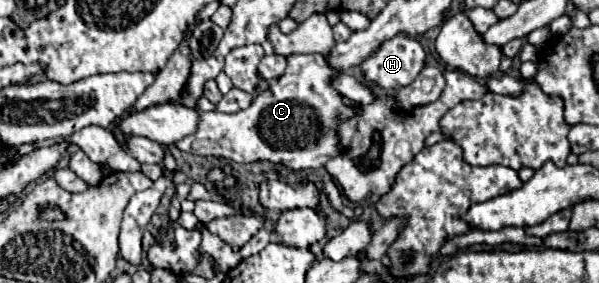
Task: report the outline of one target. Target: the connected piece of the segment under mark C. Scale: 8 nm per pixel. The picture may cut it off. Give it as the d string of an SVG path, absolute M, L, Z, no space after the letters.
M321 54L289 56L285 74L263 90L247 110L235 114L199 110L201 124L197 132L175 146L183 152L193 152L195 140L195 154L199 156L223 156L235 162L267 160L293 170L321 168L337 154L337 120L351 116L351 110L341 104L341 96L329 84L333 74L335 70L327 66Z

